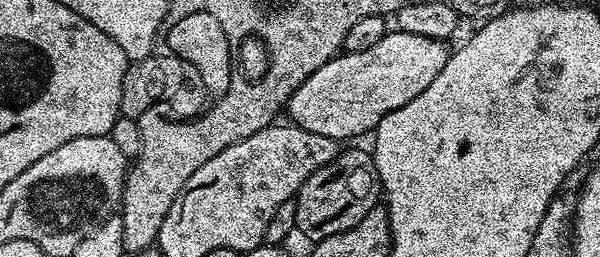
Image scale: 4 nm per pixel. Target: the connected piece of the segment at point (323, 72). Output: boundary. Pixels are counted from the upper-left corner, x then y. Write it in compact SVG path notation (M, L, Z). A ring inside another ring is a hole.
M395 29L388 32L372 48L351 50L339 53L337 58L328 60L296 92L292 92L288 103L289 121L295 126L304 128L304 132L316 132L320 136L328 136L335 140L342 138L358 138L361 134L369 135L380 119L388 116L388 112L396 112L396 108L404 108L408 100L416 100L436 76L440 76L440 68L450 59L451 47L443 40L432 40L428 36L412 36L412 32L400 32Z

